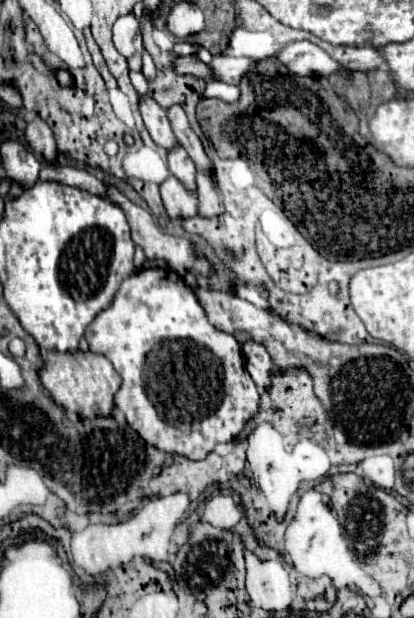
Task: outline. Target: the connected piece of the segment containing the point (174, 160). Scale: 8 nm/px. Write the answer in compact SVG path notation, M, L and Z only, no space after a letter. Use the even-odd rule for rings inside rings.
M177 143L173 149L169 149L167 159L169 159L169 171L179 181L183 181L189 189L195 189L195 165L193 165L193 161L189 161L185 147L181 143Z

